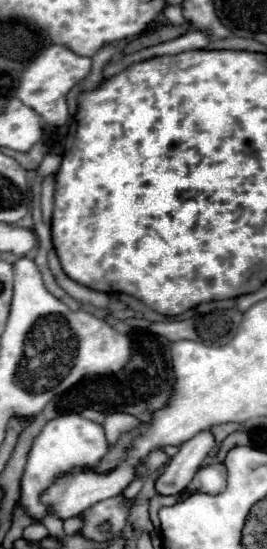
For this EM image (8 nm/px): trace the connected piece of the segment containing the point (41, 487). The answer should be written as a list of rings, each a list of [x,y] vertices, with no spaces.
[[[75,412],[64,413],[50,420],[42,428],[42,432],[34,438],[34,444],[28,452],[28,462],[20,480],[22,490],[20,490],[18,504],[24,508],[24,512],[32,520],[40,522],[50,512],[50,508],[42,504],[42,492],[50,488],[50,484],[54,484],[54,480],[58,480],[62,472],[70,472],[68,468],[96,468],[100,460],[104,458],[106,448],[108,448],[108,442],[106,442],[102,424],[82,418],[79,413]]]

